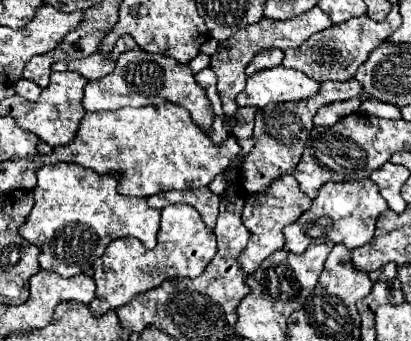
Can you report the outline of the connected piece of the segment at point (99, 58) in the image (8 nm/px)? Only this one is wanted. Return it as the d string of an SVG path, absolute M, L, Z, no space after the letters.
M121 36L114 50L108 52L108 54L94 52L92 56L86 56L86 58L82 58L82 60L54 62L54 64L52 64L52 70L76 70L76 72L80 72L82 76L86 76L88 80L98 80L98 78L102 78L102 76L106 76L106 74L110 74L110 72L114 70L116 58L118 58L121 51L124 52L136 48L138 48L138 45L132 36Z

